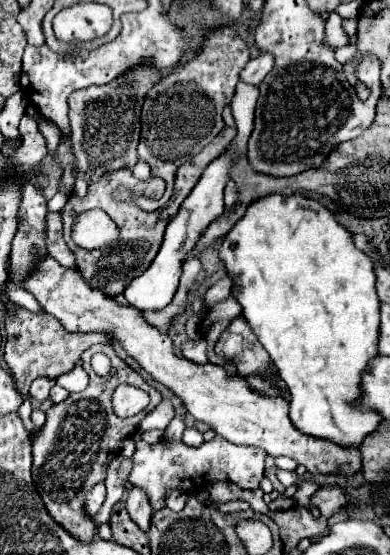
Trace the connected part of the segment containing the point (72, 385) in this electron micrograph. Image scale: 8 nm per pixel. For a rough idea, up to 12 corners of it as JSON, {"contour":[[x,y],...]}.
{"contour":[[76,365],[56,378],[68,392],[82,392],[88,385],[85,370]]}

